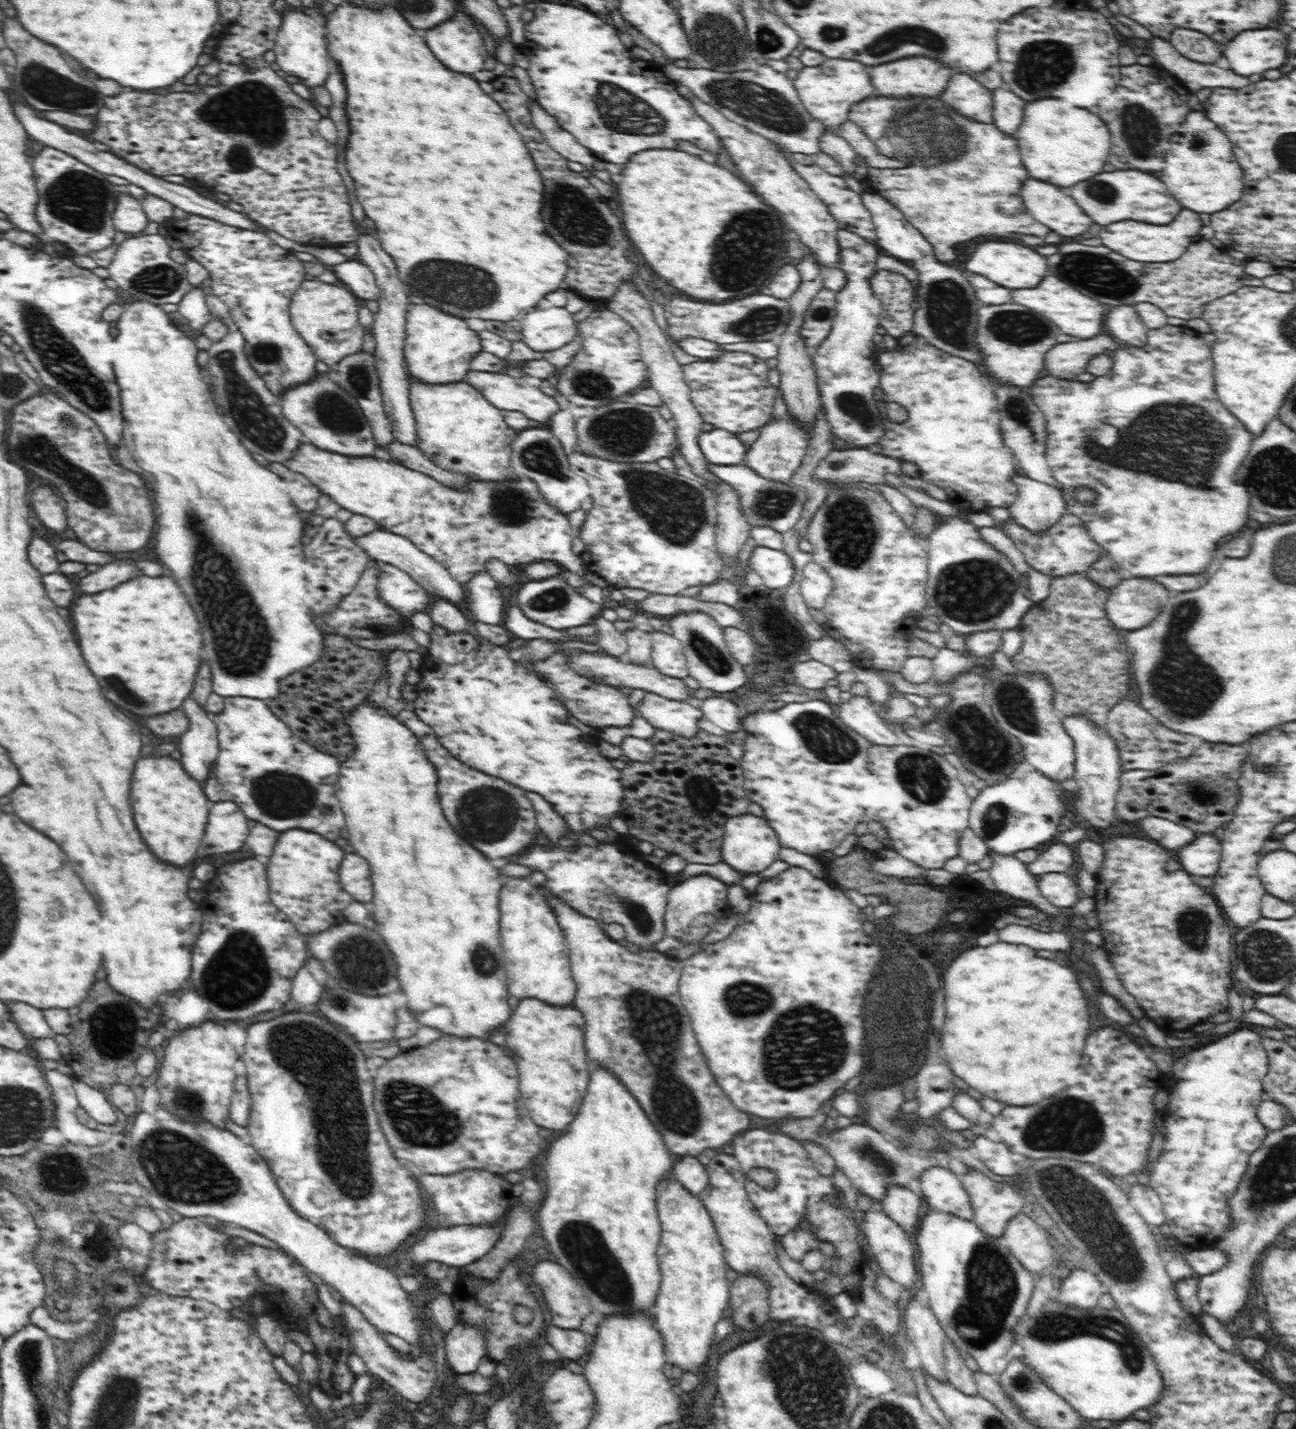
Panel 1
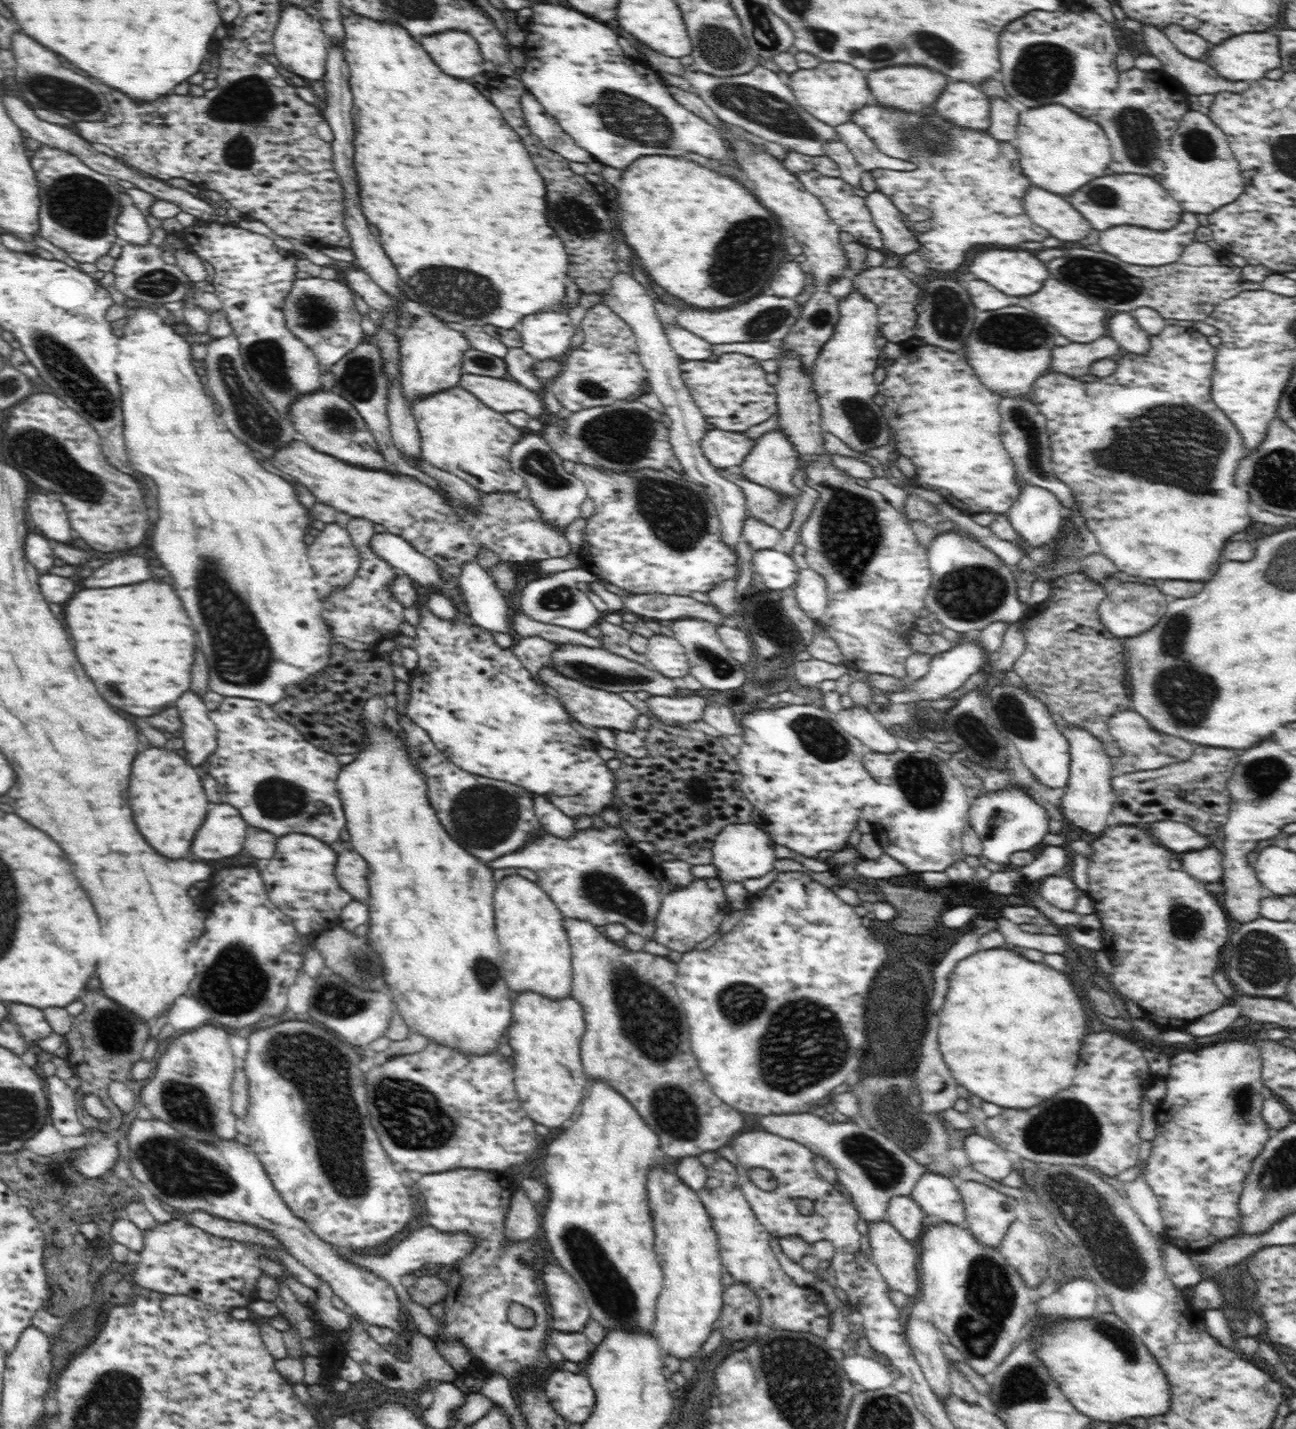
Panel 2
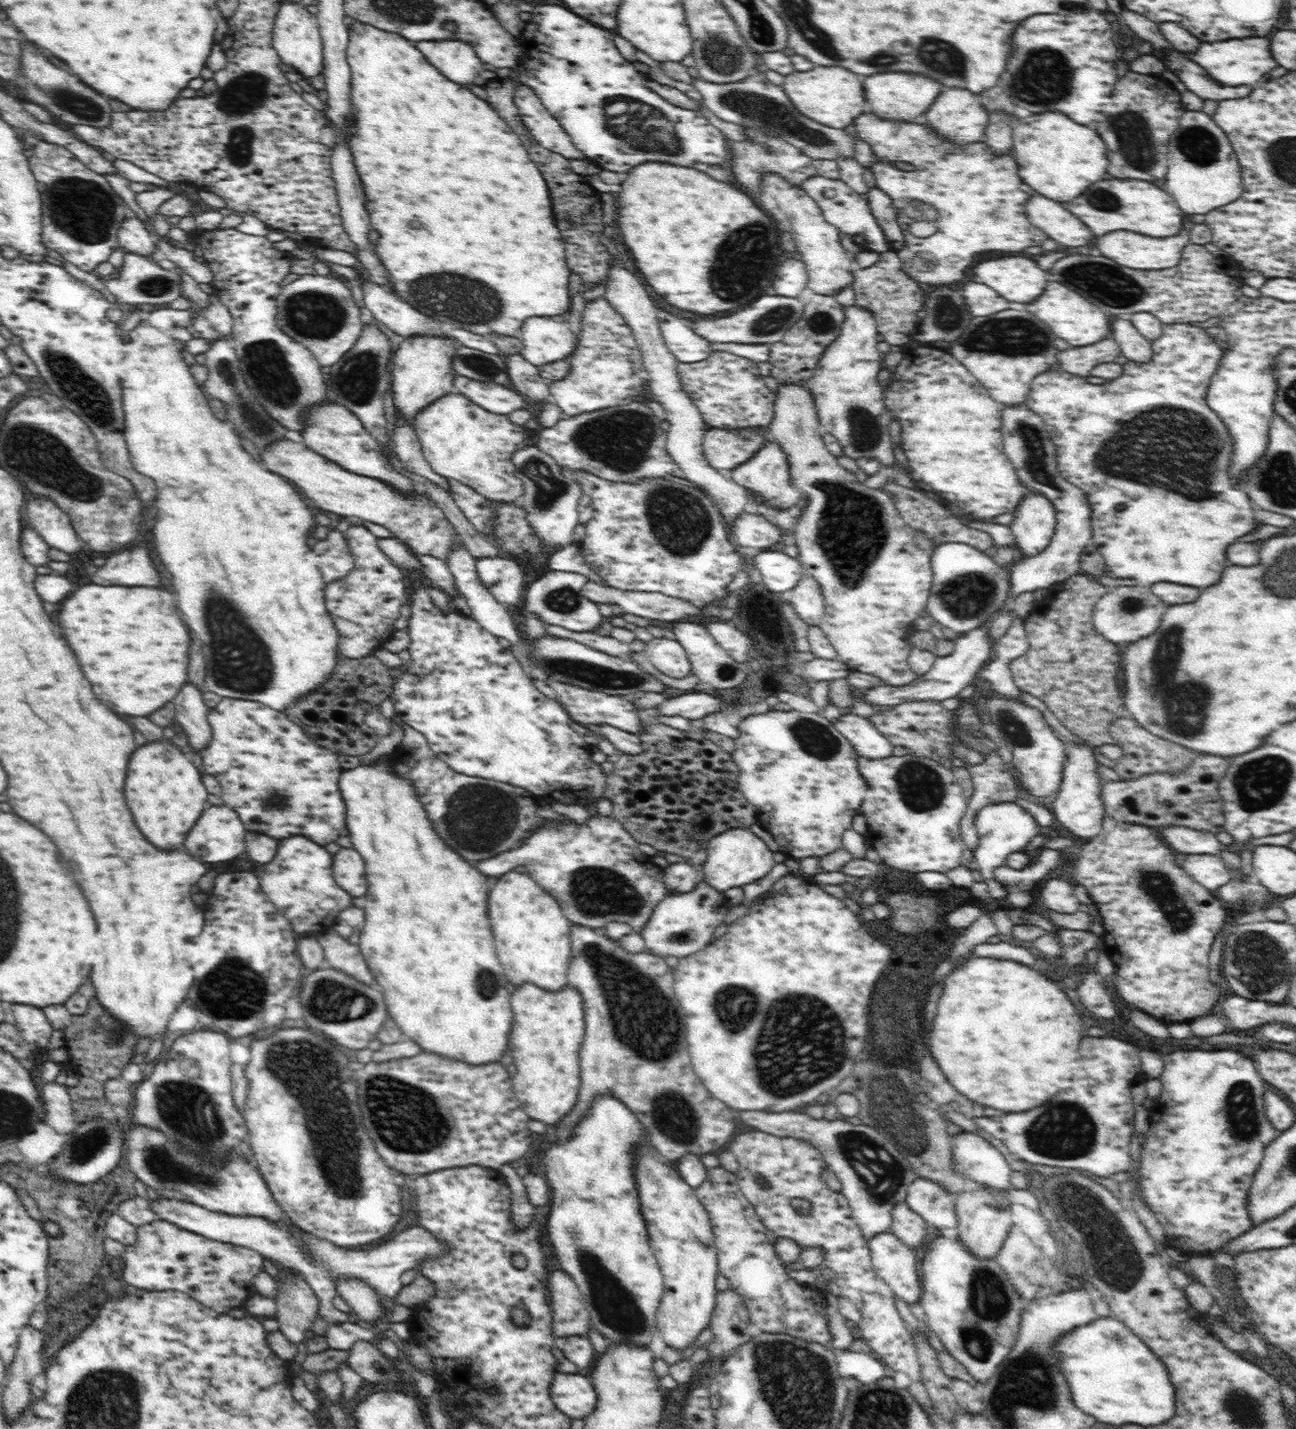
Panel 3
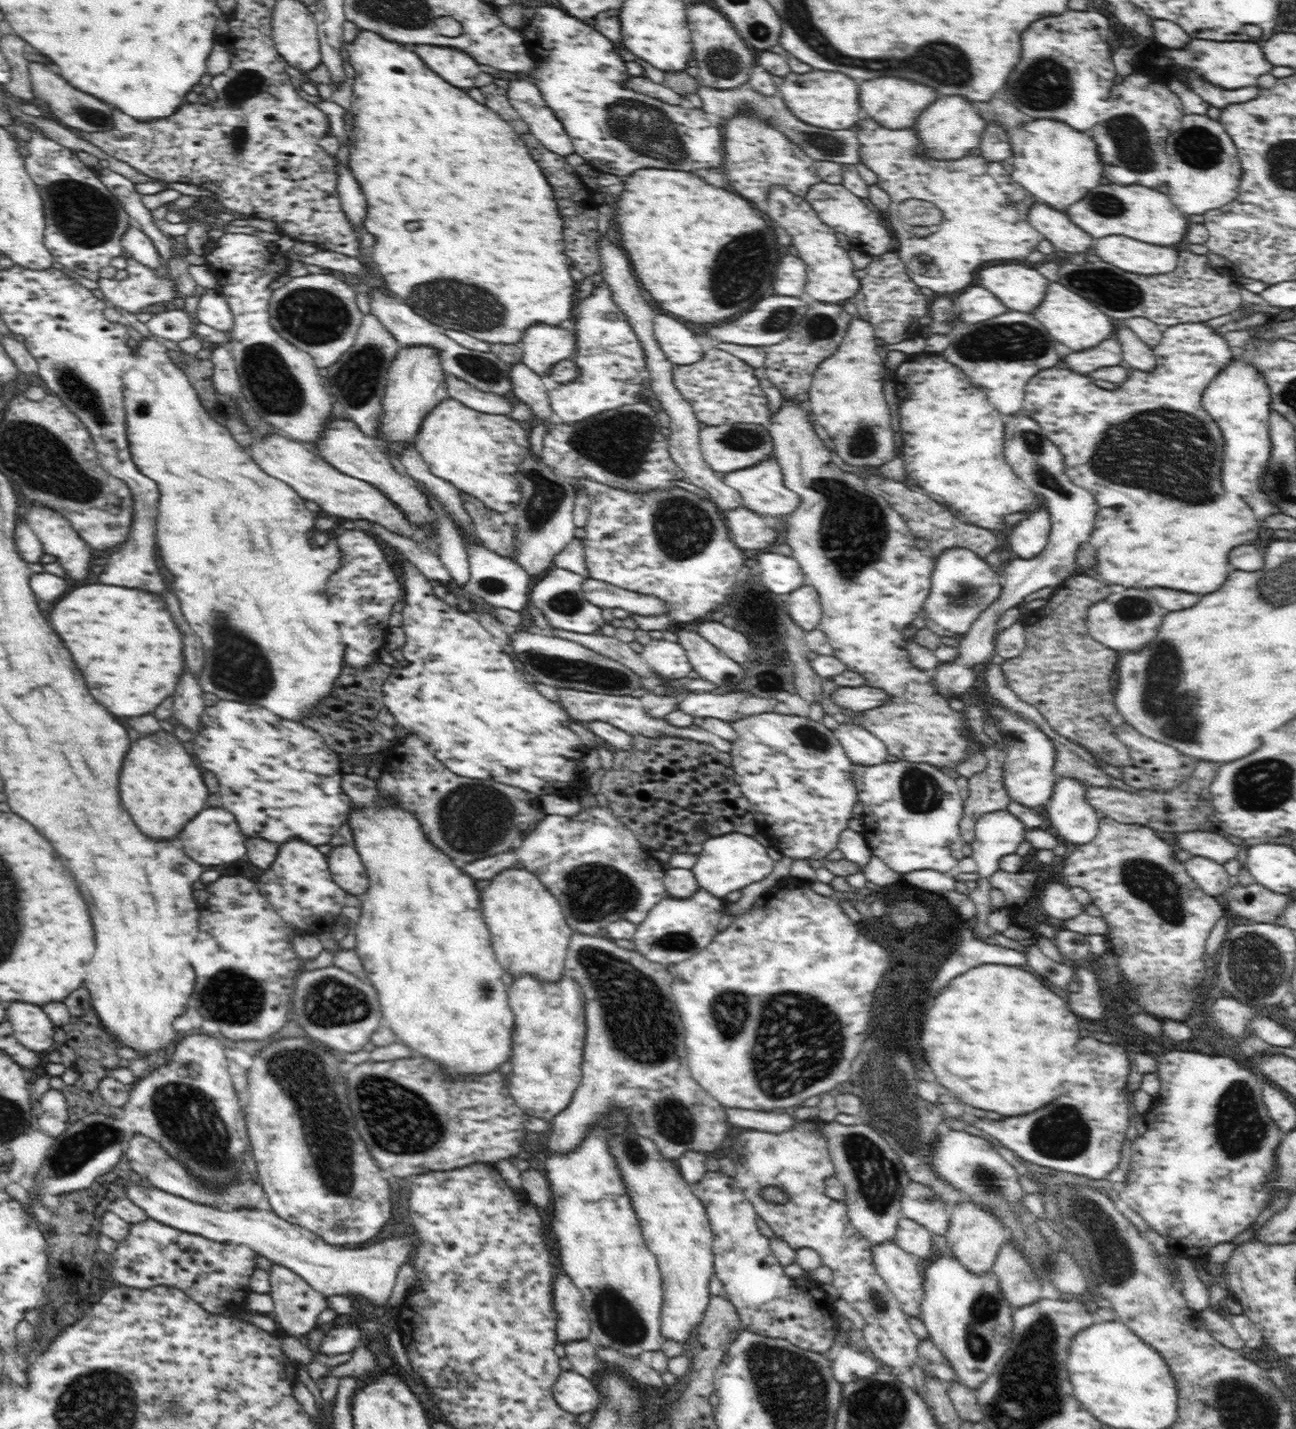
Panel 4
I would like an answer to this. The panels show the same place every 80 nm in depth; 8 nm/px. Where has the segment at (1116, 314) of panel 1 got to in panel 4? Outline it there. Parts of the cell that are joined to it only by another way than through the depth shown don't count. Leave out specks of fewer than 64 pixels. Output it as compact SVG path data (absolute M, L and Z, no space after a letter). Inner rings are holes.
M1117 323L1116 340L1121 344L1124 362L1128 362L1131 369L1148 372L1156 366L1153 349L1142 342L1131 328Z

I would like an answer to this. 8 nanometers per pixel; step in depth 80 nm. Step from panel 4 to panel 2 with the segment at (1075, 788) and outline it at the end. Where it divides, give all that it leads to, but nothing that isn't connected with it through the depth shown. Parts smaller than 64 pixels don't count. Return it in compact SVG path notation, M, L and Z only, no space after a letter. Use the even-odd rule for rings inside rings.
M1076 725L1060 727L1070 746L1070 778L1065 784L1066 793L1061 798L1063 815L1069 824L1084 832L1102 832L1113 820L1111 818L1112 804L1114 804L1114 787L1112 778L1115 775L1115 762L1106 755L1106 743L1096 739L1090 731Z

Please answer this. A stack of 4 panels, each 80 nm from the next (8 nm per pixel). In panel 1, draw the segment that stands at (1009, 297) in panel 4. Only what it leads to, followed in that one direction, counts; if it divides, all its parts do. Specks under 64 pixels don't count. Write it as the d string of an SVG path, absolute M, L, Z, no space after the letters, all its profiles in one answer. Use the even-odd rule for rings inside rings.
M1005 239L986 240L976 246L972 257L964 264L966 271L982 275L993 283L1008 290L1034 288L1048 274L1047 258L1028 246L1020 246L1016 242Z

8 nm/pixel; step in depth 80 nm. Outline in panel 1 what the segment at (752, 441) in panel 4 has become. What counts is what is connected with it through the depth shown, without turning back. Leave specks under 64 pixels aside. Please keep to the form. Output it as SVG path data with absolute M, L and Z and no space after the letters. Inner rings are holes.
M719 428L702 431L698 444L708 462L719 465L742 464L748 450L738 434Z

